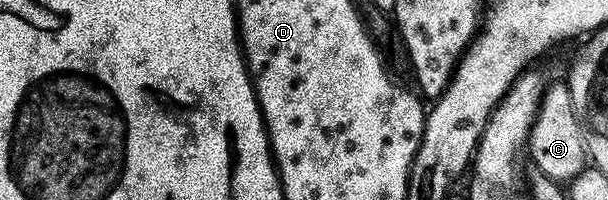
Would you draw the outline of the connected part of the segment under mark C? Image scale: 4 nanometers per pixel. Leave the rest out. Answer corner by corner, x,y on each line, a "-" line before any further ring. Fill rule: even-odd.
560,81
545,92
544,98
538,108
538,115
534,118
534,127
530,131
528,140
528,155
534,158
533,166
541,171
543,175
552,177
558,183
569,184
577,175
581,175
588,163
586,148
586,137
582,124
577,117
576,109
573,108
572,93
569,92
567,84

